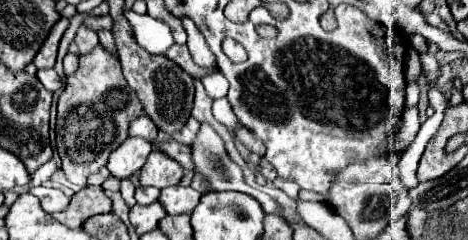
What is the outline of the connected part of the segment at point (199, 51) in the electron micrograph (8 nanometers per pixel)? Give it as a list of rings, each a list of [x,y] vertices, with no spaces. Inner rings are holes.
[[[185,16],[179,18],[179,20],[183,22],[183,28],[187,32],[187,48],[189,48],[191,56],[193,56],[193,60],[197,62],[197,66],[203,66],[203,68],[215,66],[215,58],[213,58],[209,46],[205,44],[205,38],[199,32],[199,28],[195,26],[195,22],[189,20],[189,18],[185,18]]]

